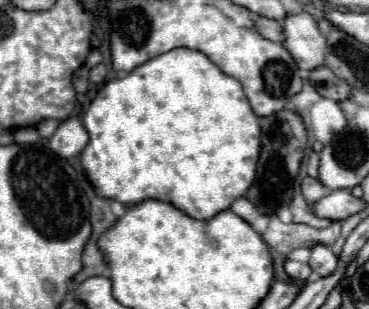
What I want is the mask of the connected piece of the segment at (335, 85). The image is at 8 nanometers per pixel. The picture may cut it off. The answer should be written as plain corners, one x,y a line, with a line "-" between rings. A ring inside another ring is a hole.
326,66
312,70
308,74
308,80
318,90
318,94
322,94
324,98
336,100
336,102
348,100
352,94
352,88
344,80
338,80
338,76
334,76
334,72
330,72
330,68

